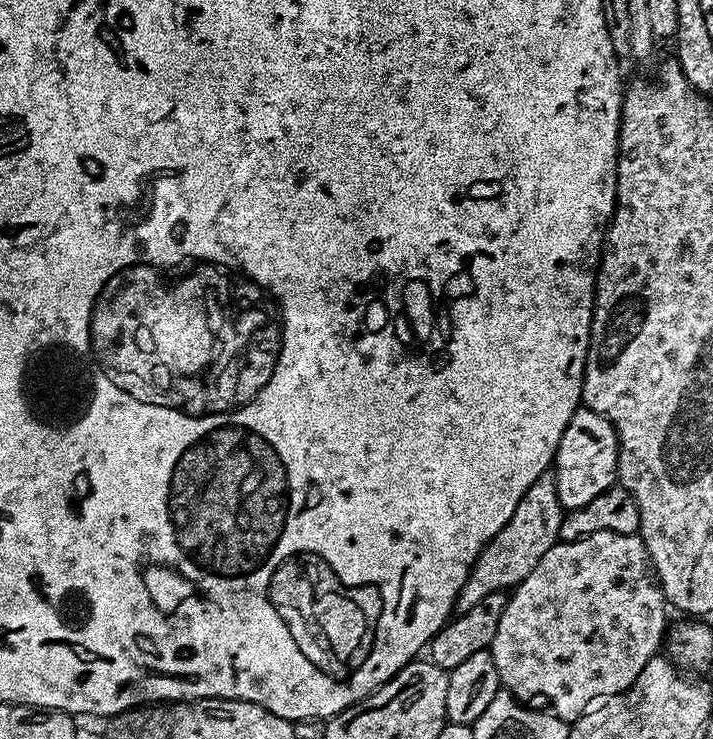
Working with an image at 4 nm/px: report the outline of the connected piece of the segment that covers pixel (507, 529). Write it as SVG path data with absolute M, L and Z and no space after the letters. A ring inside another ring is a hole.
M551 471L543 472L526 490L522 502L518 502L518 510L514 510L510 522L494 534L491 542L480 551L480 557L476 559L476 565L470 570L466 582L456 599L455 611L457 613L470 610L470 606L478 606L486 594L495 592L508 592L520 584L534 566L538 566L542 554L550 550L560 540L560 527L565 508L558 502L558 490L556 478Z

